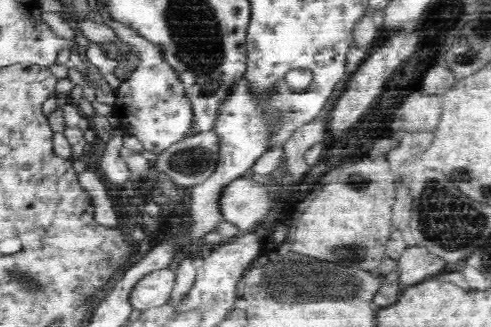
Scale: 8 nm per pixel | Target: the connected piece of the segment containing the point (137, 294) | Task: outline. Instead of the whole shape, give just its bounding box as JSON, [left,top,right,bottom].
[130,267,176,311]

